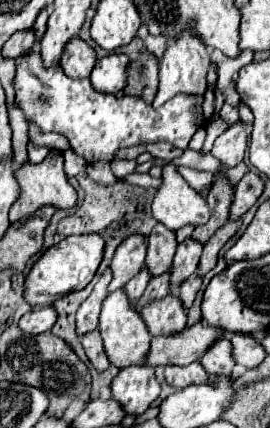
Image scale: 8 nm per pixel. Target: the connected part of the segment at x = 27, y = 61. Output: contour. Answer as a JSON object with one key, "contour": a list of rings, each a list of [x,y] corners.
{"contour":[[[28,52],[18,60],[16,68],[16,100],[22,112],[26,112],[28,120],[36,120],[36,124],[44,132],[58,132],[68,138],[70,148],[86,158],[88,162],[114,158],[118,148],[146,144],[146,142],[170,142],[180,150],[186,150],[190,138],[200,126],[194,126],[196,120],[204,120],[202,116],[202,98],[190,96],[174,96],[168,100],[164,108],[154,110],[144,100],[136,96],[114,96],[94,90],[90,80],[70,80],[62,68],[42,68],[38,52]]]}

